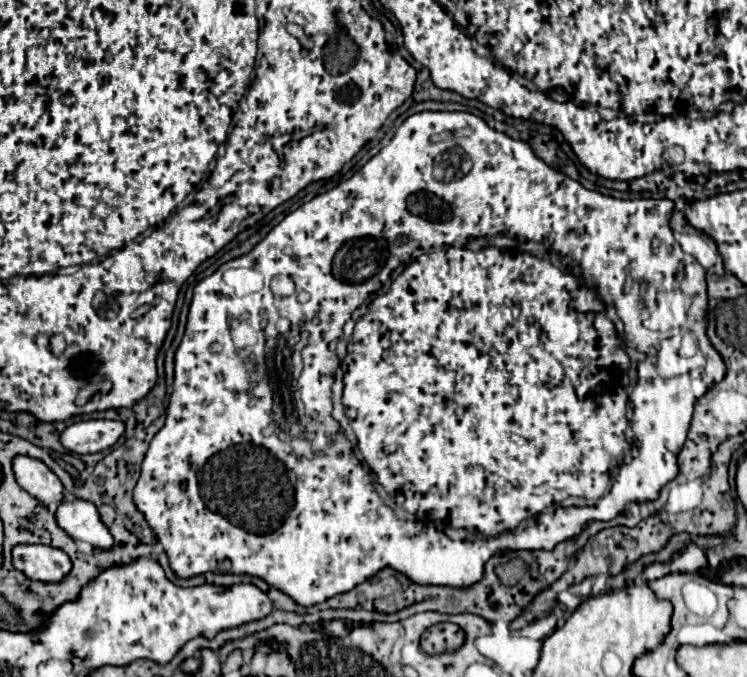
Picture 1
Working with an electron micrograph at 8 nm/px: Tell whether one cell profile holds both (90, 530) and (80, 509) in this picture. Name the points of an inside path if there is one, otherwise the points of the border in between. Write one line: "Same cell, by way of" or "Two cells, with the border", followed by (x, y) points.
Same cell, by way of (90, 529)

